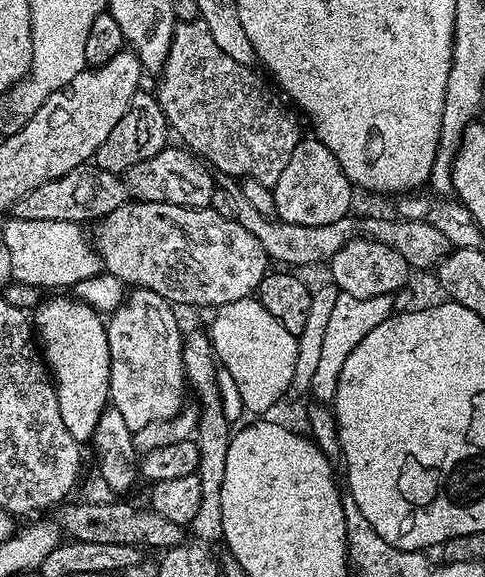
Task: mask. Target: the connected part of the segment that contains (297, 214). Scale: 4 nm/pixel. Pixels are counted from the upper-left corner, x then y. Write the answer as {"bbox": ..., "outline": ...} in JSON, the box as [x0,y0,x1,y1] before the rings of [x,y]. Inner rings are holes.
{"bbox":[273,135,351,227],"outline":[[[314,135],[304,136],[293,147],[293,155],[281,179],[273,186],[275,194],[275,214],[285,223],[297,223],[301,227],[321,227],[325,223],[337,223],[337,219],[348,216],[351,210],[351,180],[345,175],[341,163]]]}

